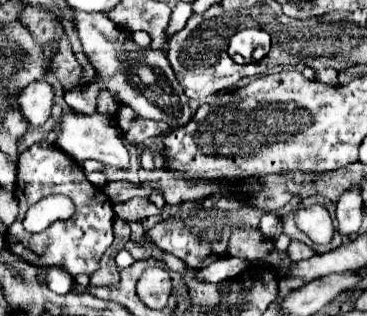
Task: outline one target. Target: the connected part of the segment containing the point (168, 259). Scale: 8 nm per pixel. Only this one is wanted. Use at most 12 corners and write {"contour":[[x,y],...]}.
{"contour":[[162,252],[170,270],[184,274],[186,266],[174,254]]}

